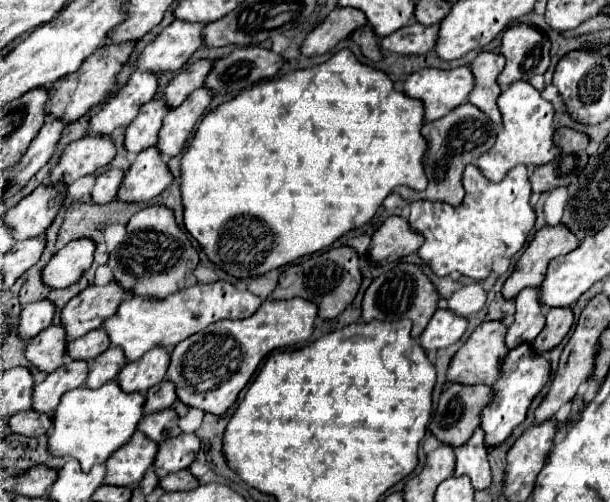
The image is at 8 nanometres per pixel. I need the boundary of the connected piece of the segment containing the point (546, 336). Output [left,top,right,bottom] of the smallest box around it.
[533,308,575,354]

